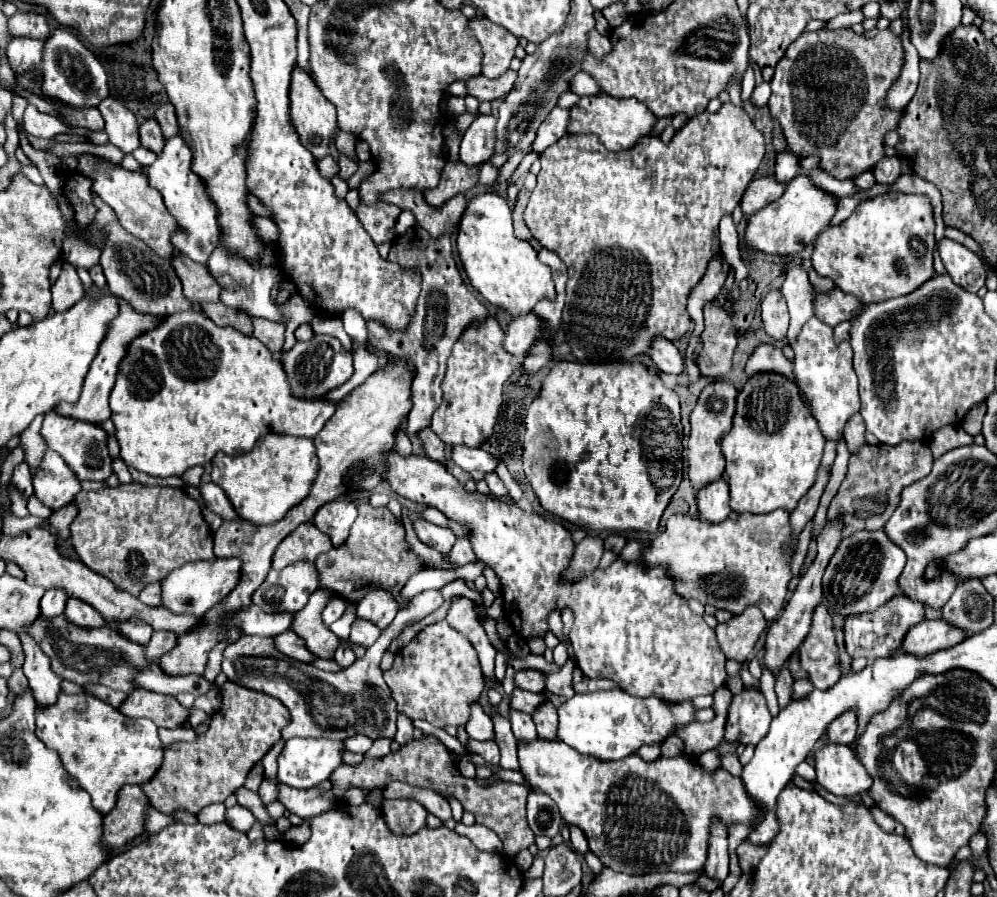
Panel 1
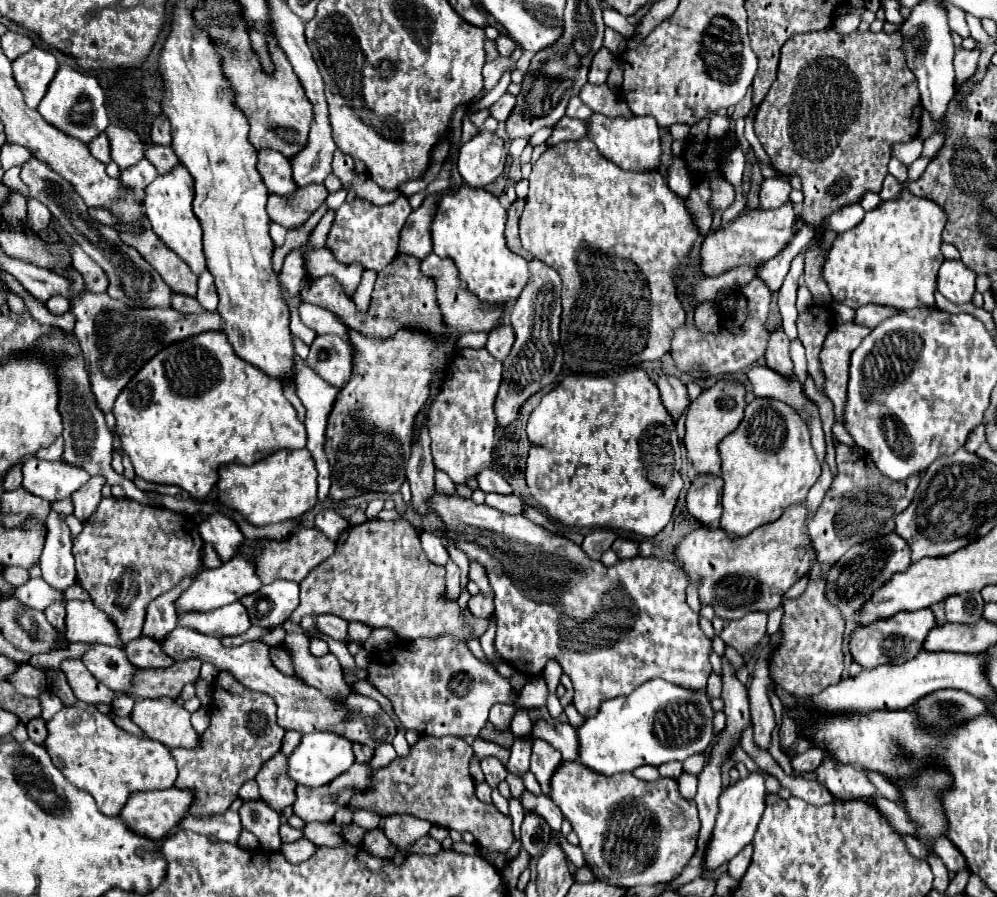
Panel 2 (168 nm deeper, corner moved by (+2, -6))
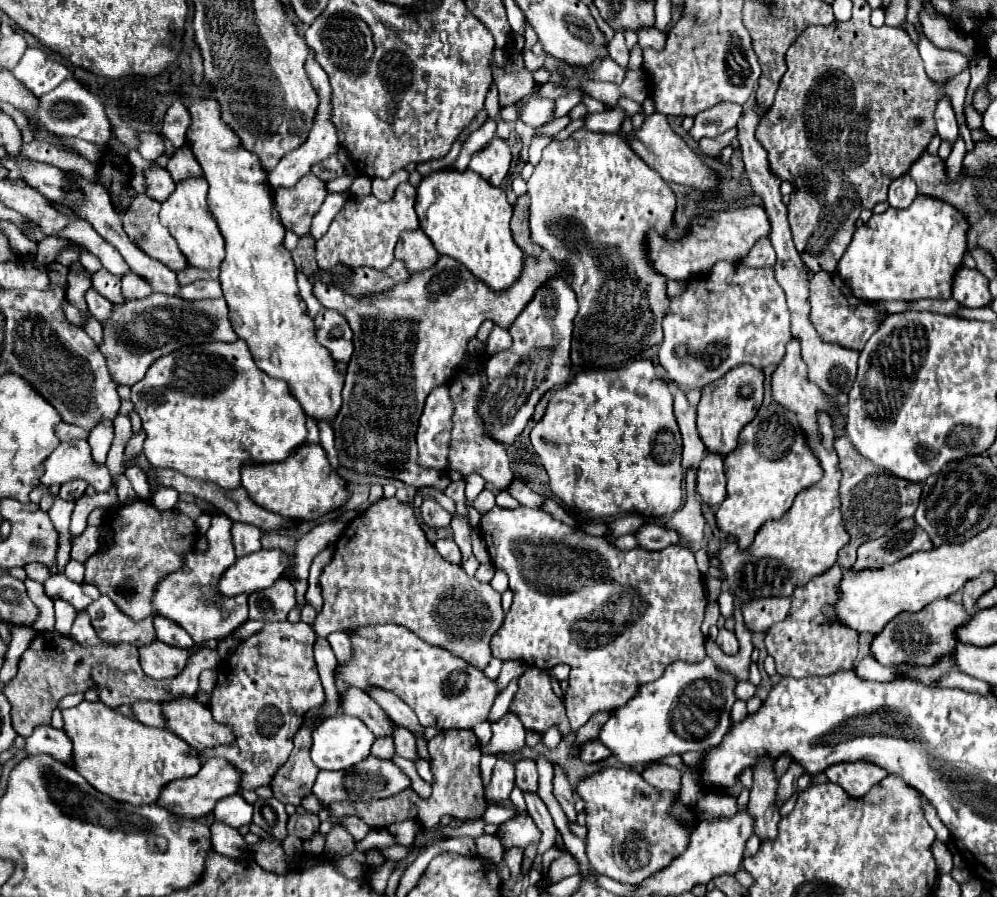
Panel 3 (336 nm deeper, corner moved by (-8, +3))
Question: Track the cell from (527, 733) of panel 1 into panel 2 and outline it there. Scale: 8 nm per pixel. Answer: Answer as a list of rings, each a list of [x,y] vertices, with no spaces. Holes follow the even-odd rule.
[[[514,738],[512,744],[512,754],[510,754],[510,762],[508,762],[508,772],[522,776],[530,766],[530,754],[532,754],[532,740],[530,738]]]

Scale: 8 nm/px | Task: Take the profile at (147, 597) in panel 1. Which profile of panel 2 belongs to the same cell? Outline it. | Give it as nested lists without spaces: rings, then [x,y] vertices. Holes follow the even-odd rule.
[[[194,576],[184,578],[176,588],[172,588],[170,592],[154,598],[148,604],[146,620],[144,620],[144,636],[150,636],[154,640],[162,640],[166,634],[170,634],[178,626],[178,614],[174,610],[174,600],[192,582],[192,578]]]

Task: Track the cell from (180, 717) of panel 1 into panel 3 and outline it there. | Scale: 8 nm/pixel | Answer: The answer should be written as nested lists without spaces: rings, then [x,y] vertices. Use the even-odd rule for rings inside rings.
[[[178,697],[162,705],[166,725],[172,733],[184,739],[196,751],[206,751],[218,745],[230,745],[234,731],[212,719],[208,705],[194,697]]]

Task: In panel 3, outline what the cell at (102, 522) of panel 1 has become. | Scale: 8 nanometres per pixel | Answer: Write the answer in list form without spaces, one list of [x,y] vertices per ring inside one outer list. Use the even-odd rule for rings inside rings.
[[[134,501],[124,505],[122,509],[116,509],[114,513],[108,513],[106,523],[110,523],[108,527],[108,535],[106,535],[106,551],[104,553],[96,553],[86,561],[86,577],[84,583],[96,585],[100,589],[102,595],[108,595],[114,605],[118,605],[118,609],[122,609],[122,613],[126,613],[128,617],[134,617],[134,621],[140,621],[148,615],[152,615],[152,593],[154,587],[168,575],[174,573],[182,567],[184,561],[184,553],[188,549],[194,547],[194,533],[196,533],[196,525],[190,517],[178,513],[178,511],[158,511],[154,509],[150,503],[146,501]]]

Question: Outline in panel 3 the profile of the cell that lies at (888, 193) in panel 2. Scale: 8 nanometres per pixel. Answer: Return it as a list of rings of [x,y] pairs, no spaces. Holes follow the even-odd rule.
[[[902,175],[902,177],[898,177],[898,179],[894,179],[890,183],[888,203],[894,209],[906,209],[914,201],[916,195],[918,195],[918,191],[916,191],[916,185],[914,185],[912,177],[910,175]]]

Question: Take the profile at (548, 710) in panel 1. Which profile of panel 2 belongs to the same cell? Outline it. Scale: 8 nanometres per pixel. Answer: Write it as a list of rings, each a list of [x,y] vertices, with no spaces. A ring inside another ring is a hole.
[[[534,740],[532,746],[532,762],[530,762],[530,770],[536,774],[542,792],[548,794],[548,786],[550,786],[550,776],[556,770],[556,766],[562,762],[562,754],[560,750],[556,750],[554,746],[550,746],[544,740]]]

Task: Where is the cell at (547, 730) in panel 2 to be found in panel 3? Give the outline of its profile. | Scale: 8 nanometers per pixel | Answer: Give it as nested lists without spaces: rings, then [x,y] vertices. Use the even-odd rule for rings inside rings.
[[[588,741],[584,747],[582,747],[582,755],[580,759],[584,763],[596,763],[596,761],[602,761],[606,757],[610,757],[612,753],[600,743],[600,741]]]

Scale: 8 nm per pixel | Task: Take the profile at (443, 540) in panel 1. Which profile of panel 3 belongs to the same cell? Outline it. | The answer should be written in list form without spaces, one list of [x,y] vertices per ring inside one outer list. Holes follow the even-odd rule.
[[[438,539],[438,541],[436,541],[436,547],[438,547],[438,553],[440,553],[446,561],[460,565],[462,553],[460,553],[458,545],[456,545],[452,539]]]

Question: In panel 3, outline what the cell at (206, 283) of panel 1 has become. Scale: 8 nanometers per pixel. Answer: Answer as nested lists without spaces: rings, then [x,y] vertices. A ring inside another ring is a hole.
[[[136,195],[128,211],[122,215],[124,231],[148,257],[162,261],[172,271],[182,271],[188,267],[186,257],[174,243],[174,237],[158,221],[158,211],[158,201],[146,195]]]

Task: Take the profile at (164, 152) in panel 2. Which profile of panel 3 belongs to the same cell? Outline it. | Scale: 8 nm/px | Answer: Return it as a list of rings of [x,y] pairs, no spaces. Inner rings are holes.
[[[184,147],[176,149],[176,153],[168,159],[166,169],[172,175],[174,183],[180,183],[180,181],[184,181],[188,177],[204,177],[194,153],[190,149],[184,149]]]

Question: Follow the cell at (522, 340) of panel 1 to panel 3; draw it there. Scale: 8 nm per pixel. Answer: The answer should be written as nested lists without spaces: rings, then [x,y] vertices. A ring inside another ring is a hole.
[[[496,327],[496,329],[492,329],[490,337],[486,339],[486,349],[484,349],[484,353],[486,353],[486,355],[494,355],[494,353],[498,353],[498,351],[508,349],[510,345],[512,345],[510,333],[508,333],[506,329],[502,329],[502,327]]]

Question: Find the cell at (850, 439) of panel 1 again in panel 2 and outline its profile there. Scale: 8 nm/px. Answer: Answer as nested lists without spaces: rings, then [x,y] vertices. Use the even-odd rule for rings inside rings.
[[[854,322],[846,324],[836,324],[826,340],[824,348],[820,352],[820,362],[822,370],[826,374],[826,396],[834,404],[834,414],[836,422],[844,424],[844,406],[846,406],[846,388],[848,388],[848,364],[850,364],[850,354],[858,348],[862,338],[870,332],[870,328],[856,326]]]

